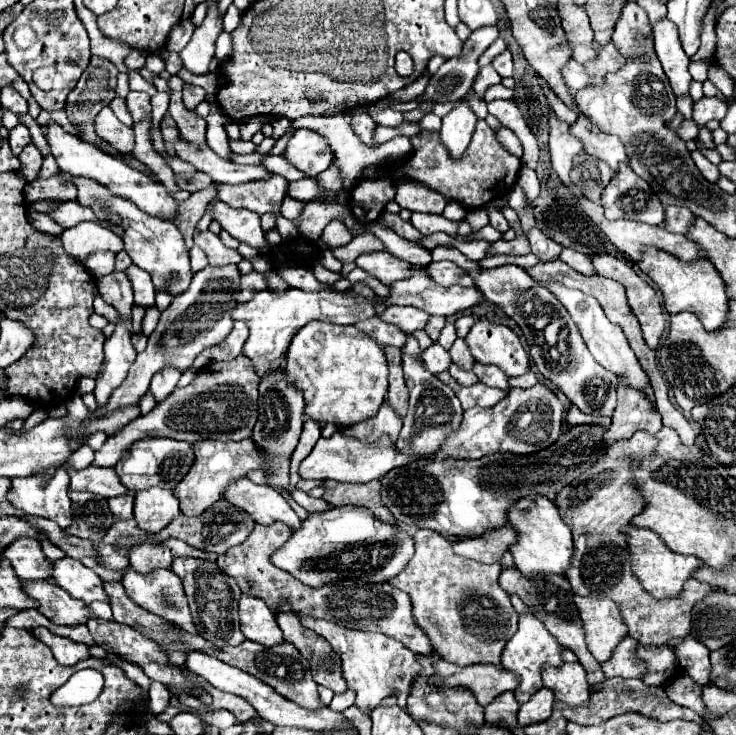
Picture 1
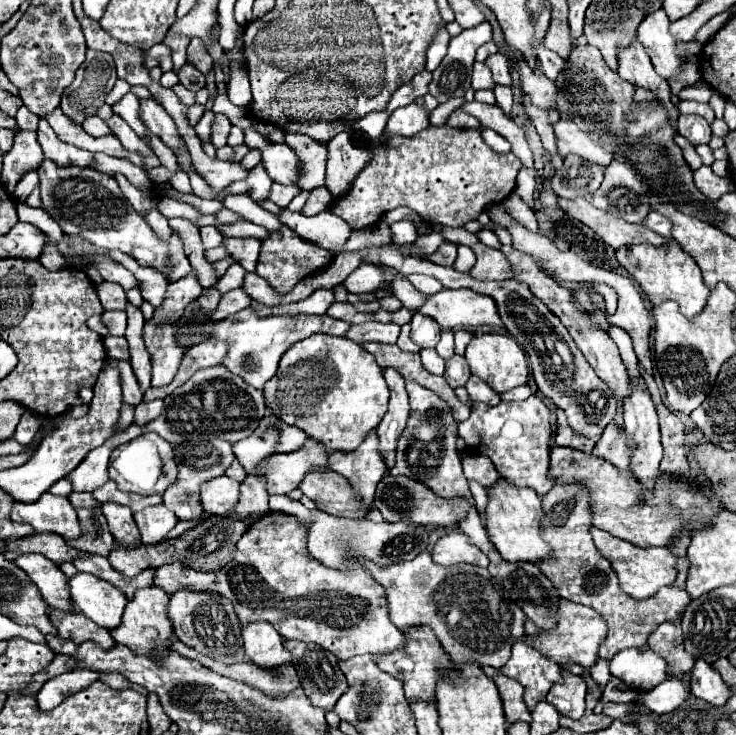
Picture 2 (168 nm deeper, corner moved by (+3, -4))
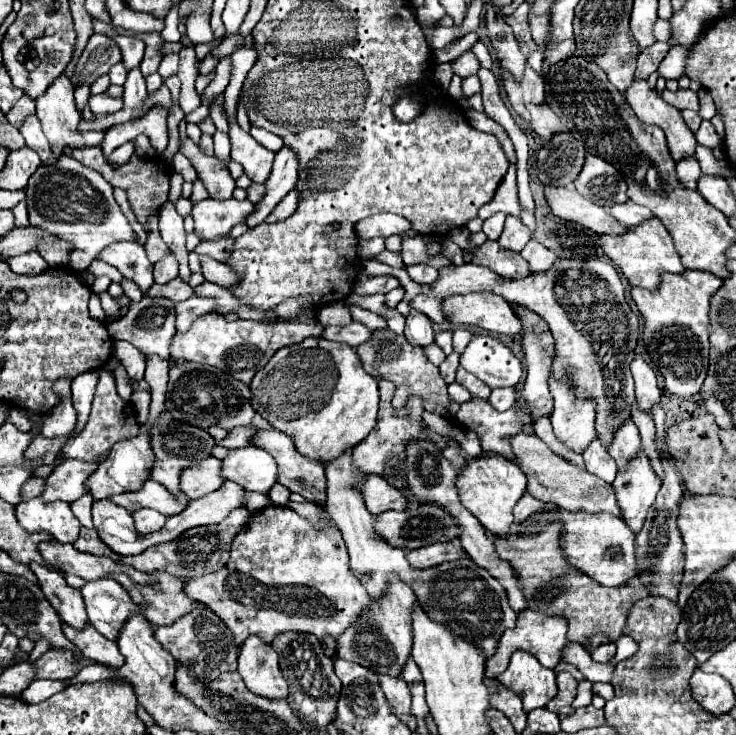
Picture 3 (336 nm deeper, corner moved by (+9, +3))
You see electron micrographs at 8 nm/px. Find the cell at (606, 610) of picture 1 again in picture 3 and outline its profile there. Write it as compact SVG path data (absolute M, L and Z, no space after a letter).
M523 610L517 616L517 626L513 630L503 632L499 638L499 646L491 658L487 658L487 678L497 678L501 672L507 670L509 658L515 650L525 650L529 654L535 654L545 668L555 668L557 662L561 660L561 650L567 644L567 620L563 616L547 616L543 612L531 612Z

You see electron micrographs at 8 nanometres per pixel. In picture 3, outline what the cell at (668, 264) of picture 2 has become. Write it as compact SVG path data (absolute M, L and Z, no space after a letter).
M655 216L651 220L645 220L643 224L637 224L635 228L629 228L623 236L601 236L599 244L601 244L603 252L613 260L613 264L621 268L623 276L629 280L631 286L657 290L659 282L661 282L661 272L681 274L685 270L681 264L681 258L673 246L671 234L661 224L661 220Z

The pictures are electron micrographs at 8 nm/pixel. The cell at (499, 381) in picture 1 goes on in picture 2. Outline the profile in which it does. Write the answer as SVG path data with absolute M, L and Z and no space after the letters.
M471 375L467 381L467 391L469 391L469 399L471 401L481 401L487 405L497 405L501 401L501 395L497 391L493 391L483 379L479 379L477 375Z

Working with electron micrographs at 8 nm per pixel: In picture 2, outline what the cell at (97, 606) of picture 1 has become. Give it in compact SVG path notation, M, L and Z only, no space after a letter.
M145 587L139 589L137 595L127 603L125 613L123 613L123 621L119 627L110 631L110 635L117 643L129 643L129 645L137 645L137 647L149 647L149 649L167 649L167 641L173 635L173 623L167 615L169 609L169 595L165 593L165 589L161 587Z

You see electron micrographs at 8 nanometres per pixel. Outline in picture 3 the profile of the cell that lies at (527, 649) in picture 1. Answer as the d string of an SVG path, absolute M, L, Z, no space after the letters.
M523 650L511 656L509 668L497 680L503 682L505 688L517 692L525 712L545 706L557 694L555 672L541 666L535 656Z

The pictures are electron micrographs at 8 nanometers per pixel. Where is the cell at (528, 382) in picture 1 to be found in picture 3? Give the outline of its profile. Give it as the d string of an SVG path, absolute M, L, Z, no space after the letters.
M495 388L491 392L491 396L489 396L489 404L495 410L503 412L503 410L507 410L507 408L511 408L515 404L515 398L517 398L515 388Z

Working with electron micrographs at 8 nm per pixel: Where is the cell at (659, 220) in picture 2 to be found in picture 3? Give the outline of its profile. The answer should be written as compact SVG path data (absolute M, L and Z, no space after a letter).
M627 200L627 202L623 202L623 204L613 204L611 208L607 208L607 212L609 212L615 220L619 220L621 224L625 224L625 226L637 226L637 224L641 224L643 220L647 220L647 218L653 216L649 208L639 206L639 204L635 204L635 202L631 202L631 200Z

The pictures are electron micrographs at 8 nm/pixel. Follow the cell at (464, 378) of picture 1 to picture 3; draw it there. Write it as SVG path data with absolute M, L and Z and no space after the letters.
M453 382L453 384L449 384L449 396L457 402L457 404L463 404L463 402L469 402L473 396L461 386L461 384L457 384L457 382Z

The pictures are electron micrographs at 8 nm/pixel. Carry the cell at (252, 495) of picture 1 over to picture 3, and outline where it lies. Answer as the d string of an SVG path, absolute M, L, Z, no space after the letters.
M209 456L207 460L201 460L201 464L189 464L181 472L181 492L191 496L191 500L207 496L221 488L223 478L219 476L221 462L215 456Z

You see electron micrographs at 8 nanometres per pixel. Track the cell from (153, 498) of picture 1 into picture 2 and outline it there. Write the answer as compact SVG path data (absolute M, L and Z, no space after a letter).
M163 503L145 507L143 511L137 511L133 515L139 531L141 531L141 541L143 543L159 543L167 537L167 533L177 525L177 515L169 511Z

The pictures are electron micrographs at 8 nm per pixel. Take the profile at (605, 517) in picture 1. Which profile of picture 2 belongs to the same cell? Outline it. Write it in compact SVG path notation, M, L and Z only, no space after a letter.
M569 483L569 485L555 485L543 497L543 539L553 547L551 559L555 561L541 561L539 569L553 581L557 595L575 603L583 603L593 607L597 613L605 617L609 623L609 633L599 647L599 657L611 659L621 649L641 647L647 643L647 637L665 621L679 621L687 603L691 601L685 589L665 586L659 589L657 595L637 601L625 595L617 583L617 573L613 571L609 559L597 551L593 537L591 537L591 507L589 507L589 489L583 483Z

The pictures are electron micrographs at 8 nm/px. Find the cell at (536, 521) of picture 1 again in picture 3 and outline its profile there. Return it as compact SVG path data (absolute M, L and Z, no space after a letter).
M483 452L479 458L469 460L465 468L459 472L459 482L457 482L461 504L483 524L485 530L497 536L507 536L509 526L513 522L511 508L525 494L525 486L527 478L519 470L519 466L495 452L491 454Z

